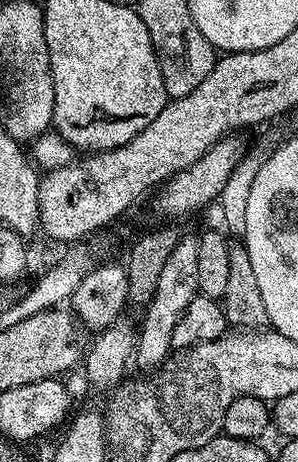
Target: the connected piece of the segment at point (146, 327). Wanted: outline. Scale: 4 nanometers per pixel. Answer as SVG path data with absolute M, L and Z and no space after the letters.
M182 235L178 245L171 251L170 257L160 271L158 285L154 296L144 309L145 321L139 324L137 346L135 349L135 364L142 368L142 373L149 374L160 368L161 363L169 359L173 343L171 334L175 334L175 326L179 318L187 310L187 306L199 294L199 254L197 253L197 236Z

